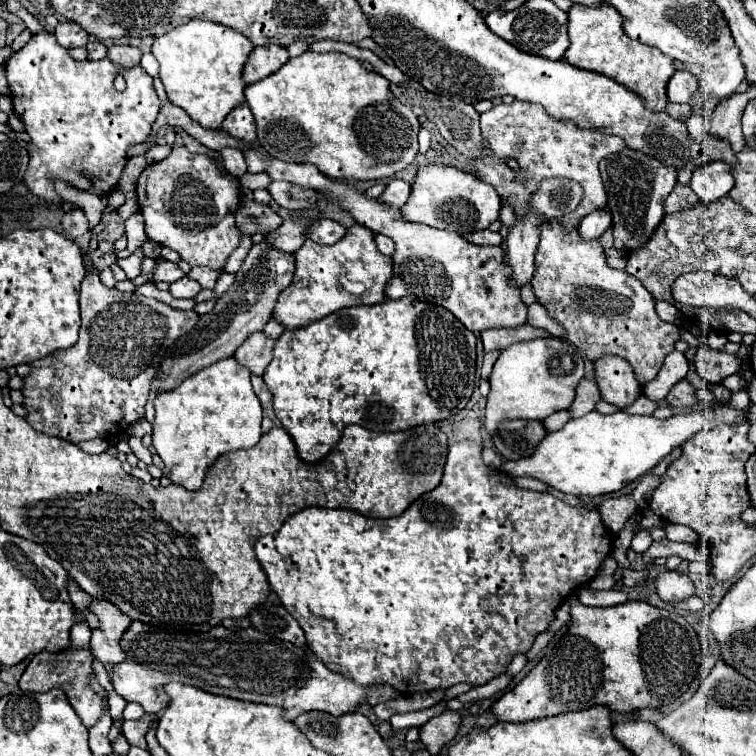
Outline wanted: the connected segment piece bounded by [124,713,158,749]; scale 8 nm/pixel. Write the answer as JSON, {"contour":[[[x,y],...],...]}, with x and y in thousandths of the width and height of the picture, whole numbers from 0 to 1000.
{"contour":[[[190,943],[180,954],[164,954],[164,975],[169,978],[169,983],[185,991],[196,991],[193,970],[201,964],[204,954],[209,954],[209,946],[198,946],[198,943]]]}

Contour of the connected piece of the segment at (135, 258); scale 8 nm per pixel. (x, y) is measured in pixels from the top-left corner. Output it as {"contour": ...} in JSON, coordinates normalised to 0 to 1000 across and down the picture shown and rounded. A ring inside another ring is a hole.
{"contour":[[[180,329],[169,343],[156,343],[156,351],[167,358],[169,369],[180,369],[183,364],[188,364],[188,343],[190,343],[190,335],[185,329]]]}

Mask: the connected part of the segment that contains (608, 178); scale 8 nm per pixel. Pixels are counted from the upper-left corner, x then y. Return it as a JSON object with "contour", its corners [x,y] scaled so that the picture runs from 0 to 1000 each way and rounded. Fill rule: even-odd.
{"contour":[[[825,197],[820,202],[810,202],[807,208],[794,213],[796,239],[804,255],[804,274],[812,292],[812,327],[820,332],[839,332],[844,324],[860,316],[860,308],[873,298],[878,287],[878,263],[894,245],[894,224],[886,218],[876,218],[870,210],[857,208],[854,202]]]}

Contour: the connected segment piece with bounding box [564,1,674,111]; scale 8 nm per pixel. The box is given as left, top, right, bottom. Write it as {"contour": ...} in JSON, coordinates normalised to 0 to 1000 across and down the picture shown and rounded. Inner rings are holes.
{"contour":[[[802,1],[794,7],[783,7],[783,9],[759,4],[751,22],[754,22],[754,30],[751,30],[754,62],[746,78],[754,86],[762,86],[778,94],[791,94],[812,104],[815,110],[825,112],[836,123],[847,126],[852,131],[852,139],[860,147],[878,147],[884,136],[881,110],[892,97],[892,81],[886,75],[881,75],[878,70],[873,70],[870,65],[860,60],[836,54],[823,38],[820,17]]]}

